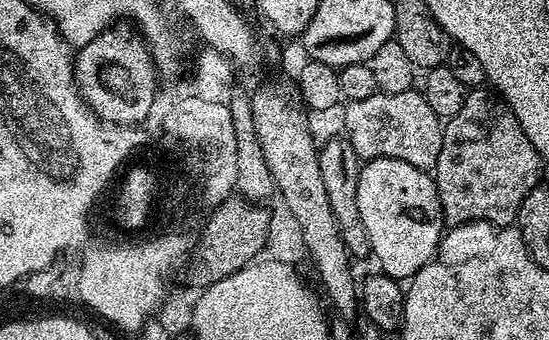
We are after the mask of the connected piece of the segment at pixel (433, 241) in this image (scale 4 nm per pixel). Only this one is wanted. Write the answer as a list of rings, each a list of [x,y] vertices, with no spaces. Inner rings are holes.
[[[373,158],[360,165],[357,212],[361,216],[361,224],[365,224],[365,236],[369,236],[371,254],[379,261],[378,269],[391,278],[410,280],[430,258],[435,257],[439,239],[445,233],[443,209],[437,196],[434,177],[421,168],[413,168],[413,164],[405,164],[405,160]]]

